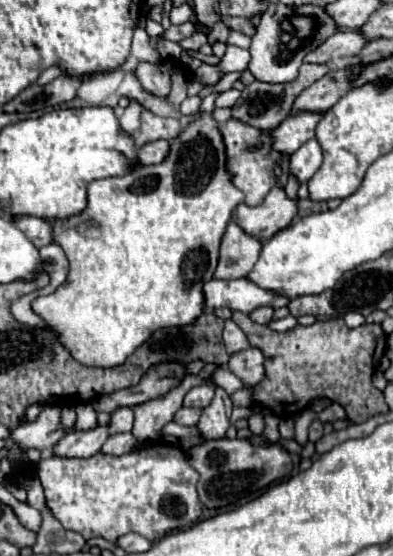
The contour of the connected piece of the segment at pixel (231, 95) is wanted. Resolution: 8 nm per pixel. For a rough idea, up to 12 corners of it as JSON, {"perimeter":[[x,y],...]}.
{"perimeter":[[224,91],[216,97],[216,107],[232,107],[240,91]]}

